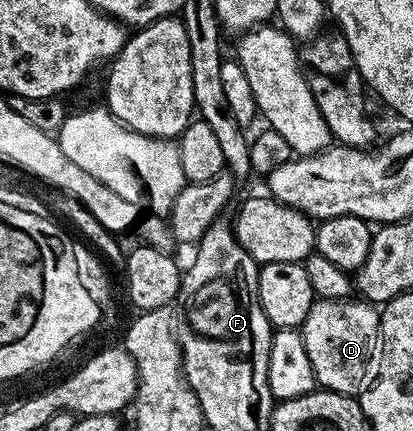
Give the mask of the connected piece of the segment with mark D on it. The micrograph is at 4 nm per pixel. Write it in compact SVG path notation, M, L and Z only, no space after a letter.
M354 297L318 299L300 330L304 349L308 349L308 361L312 361L314 382L319 388L358 397L378 380L382 348L380 311L375 304Z

